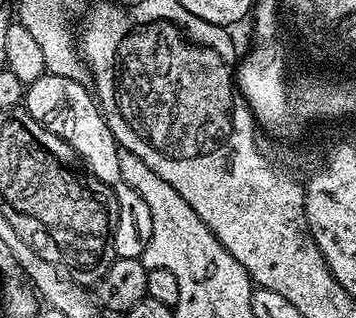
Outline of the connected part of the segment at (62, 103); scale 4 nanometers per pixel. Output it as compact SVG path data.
M45 73L26 87L25 109L30 120L36 121L48 135L61 136L61 140L70 144L83 159L87 169L115 193L119 205L119 219L113 236L115 257L142 259L149 244L149 236L153 232L153 216L149 216L149 204L145 204L139 193L125 184L125 176L121 176L121 147L103 118L103 111L99 109L94 93L82 82Z

